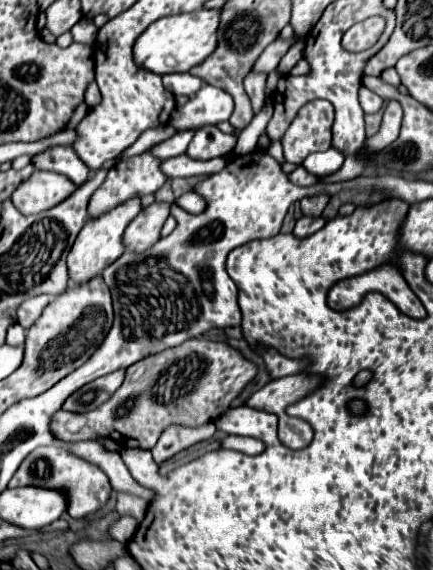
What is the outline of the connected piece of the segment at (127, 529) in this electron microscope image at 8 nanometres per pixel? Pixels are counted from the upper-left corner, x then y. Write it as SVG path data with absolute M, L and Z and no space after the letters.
M125 515L125 517L119 517L117 521L113 521L113 523L109 525L109 535L111 535L115 541L119 541L119 543L125 545L125 543L135 535L135 529L137 529L137 521L135 521L133 517Z

